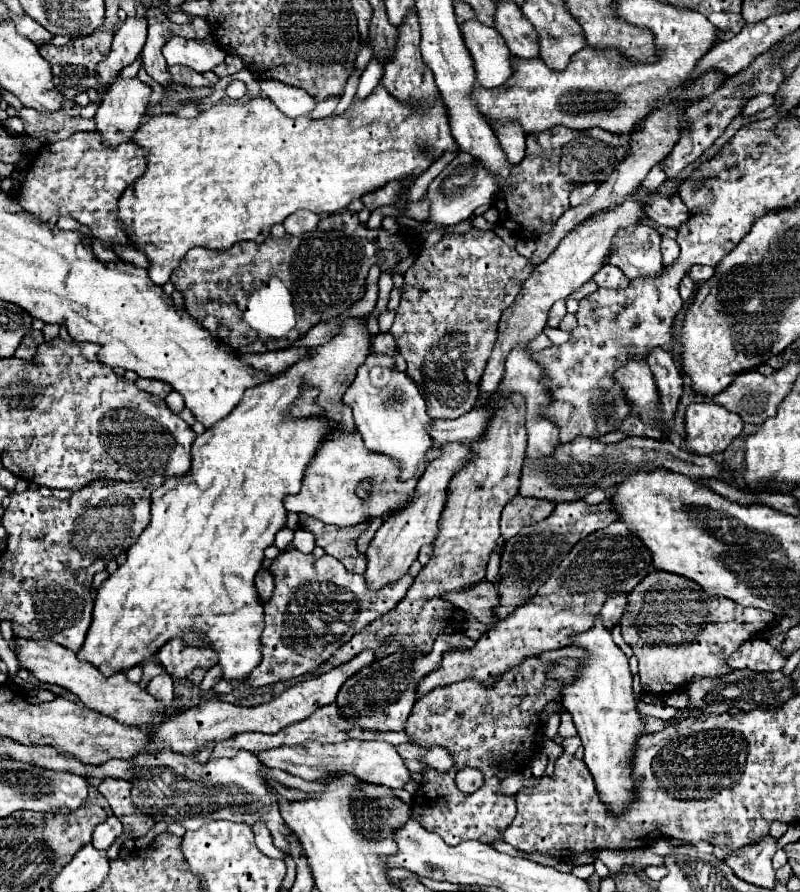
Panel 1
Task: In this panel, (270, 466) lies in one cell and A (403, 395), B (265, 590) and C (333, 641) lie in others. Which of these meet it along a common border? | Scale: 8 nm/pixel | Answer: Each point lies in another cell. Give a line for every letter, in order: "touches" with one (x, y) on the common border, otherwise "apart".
A: touches (347, 389)
B: touches (256, 587)
C: touches (260, 642)

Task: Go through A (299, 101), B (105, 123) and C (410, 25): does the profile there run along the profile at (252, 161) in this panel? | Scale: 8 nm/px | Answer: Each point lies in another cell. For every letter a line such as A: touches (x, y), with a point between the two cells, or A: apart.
A: touches (280, 109)
B: touches (135, 130)
C: touches (407, 101)

